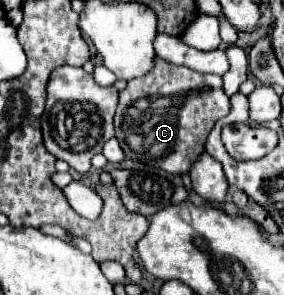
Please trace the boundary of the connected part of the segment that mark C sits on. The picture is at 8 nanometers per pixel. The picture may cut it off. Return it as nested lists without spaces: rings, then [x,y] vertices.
[[[155,58],[155,68],[147,76],[129,80],[127,88],[119,92],[115,132],[127,158],[181,174],[189,172],[193,160],[201,156],[211,128],[229,110],[231,104],[223,92],[221,76],[201,74]]]

